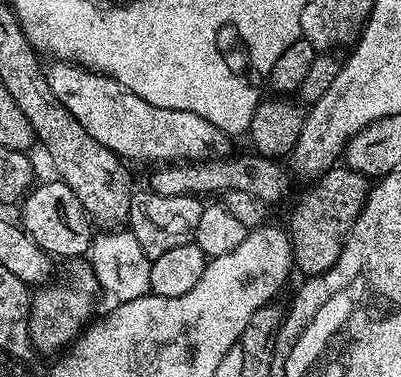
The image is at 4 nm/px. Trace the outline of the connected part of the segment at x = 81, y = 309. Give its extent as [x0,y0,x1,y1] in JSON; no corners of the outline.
[29,264,99,356]

